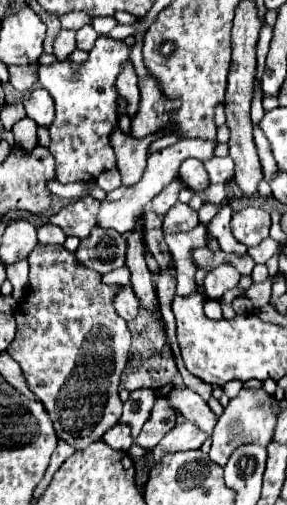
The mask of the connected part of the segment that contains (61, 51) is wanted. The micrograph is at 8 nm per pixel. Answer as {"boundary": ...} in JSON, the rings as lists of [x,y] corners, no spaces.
{"boundary":[[[62,29],[54,41],[54,55],[58,61],[68,61],[70,53],[76,49],[76,33]]]}

